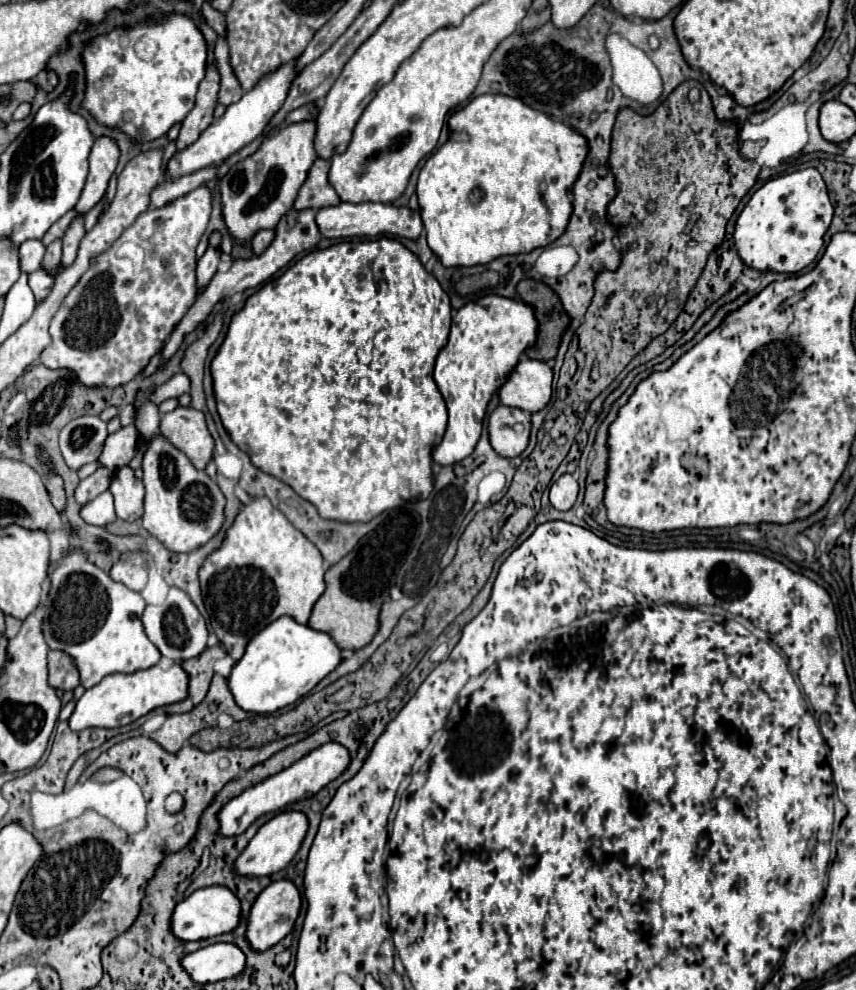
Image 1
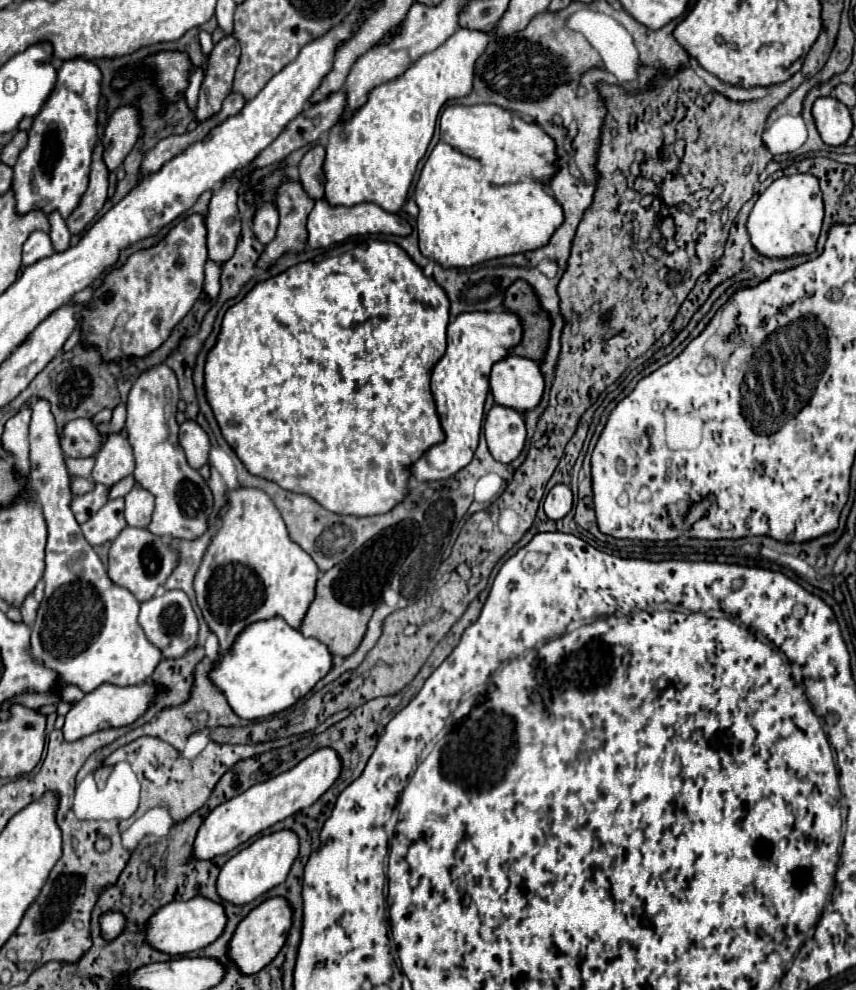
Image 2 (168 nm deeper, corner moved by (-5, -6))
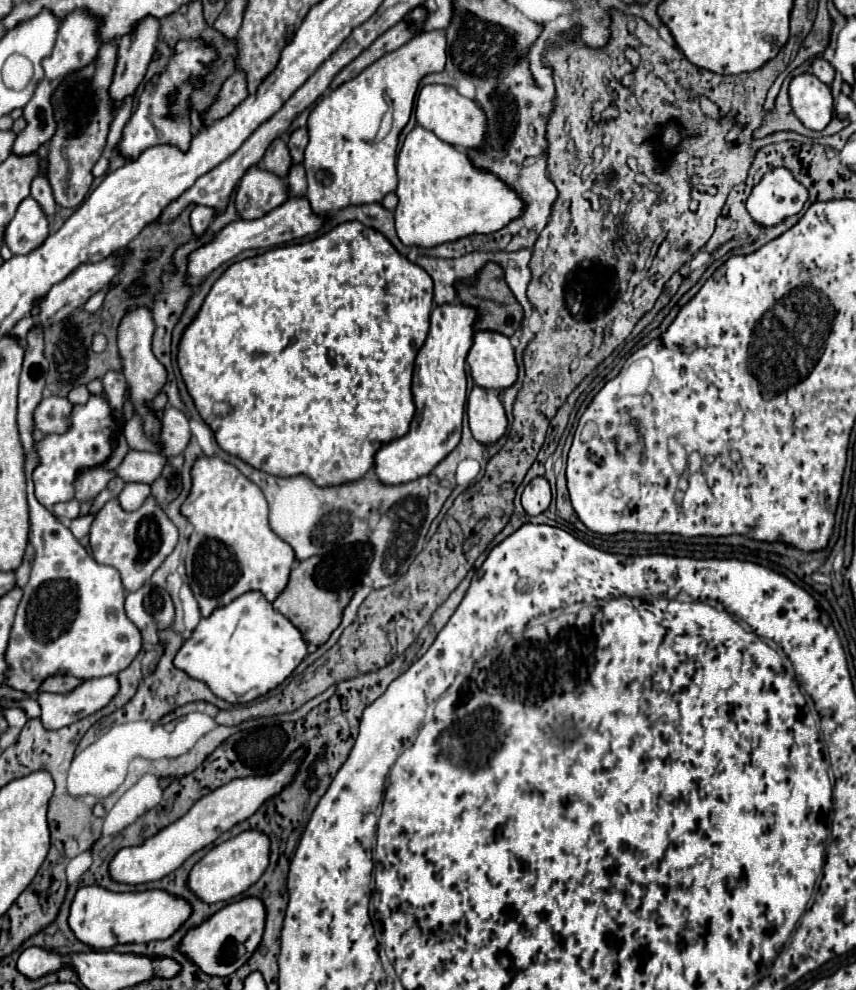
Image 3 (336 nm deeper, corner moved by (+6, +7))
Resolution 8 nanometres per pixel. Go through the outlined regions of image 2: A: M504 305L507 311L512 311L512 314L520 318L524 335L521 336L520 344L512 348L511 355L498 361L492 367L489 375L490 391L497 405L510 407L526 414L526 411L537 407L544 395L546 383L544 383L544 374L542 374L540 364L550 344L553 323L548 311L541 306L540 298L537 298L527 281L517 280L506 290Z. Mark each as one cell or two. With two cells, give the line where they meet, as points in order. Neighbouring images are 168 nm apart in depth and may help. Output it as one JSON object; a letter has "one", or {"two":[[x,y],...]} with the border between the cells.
{"A":{"two":[[511,354],[531,358],[539,364]]}}

